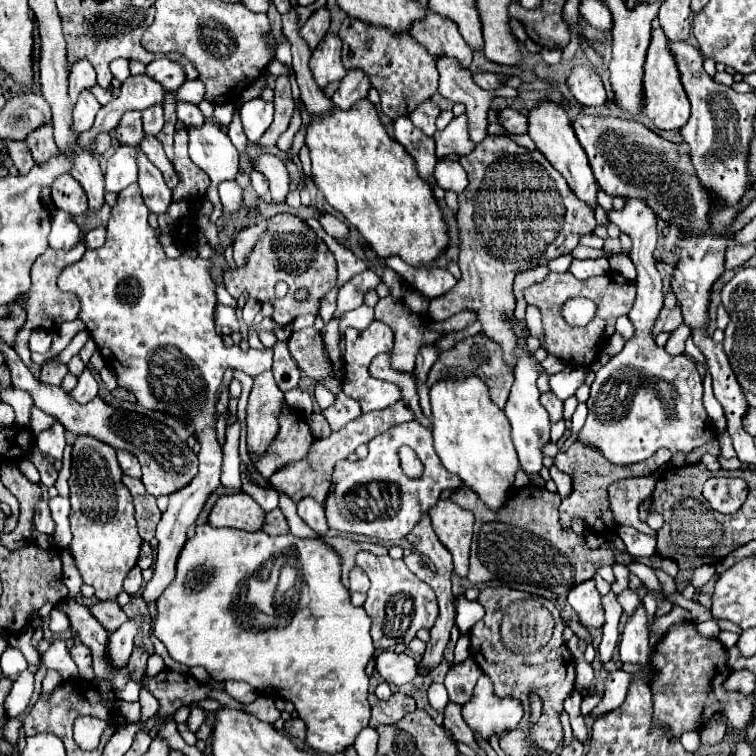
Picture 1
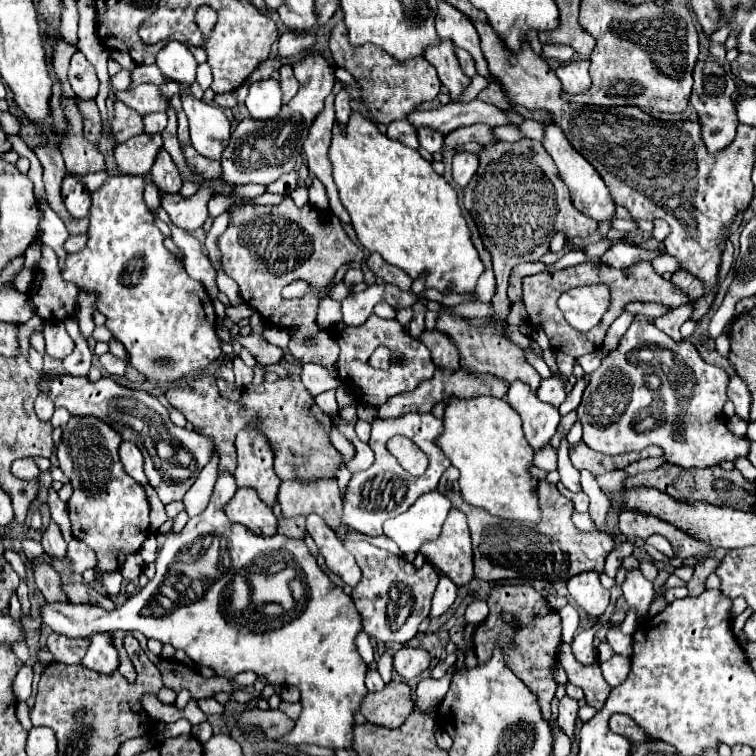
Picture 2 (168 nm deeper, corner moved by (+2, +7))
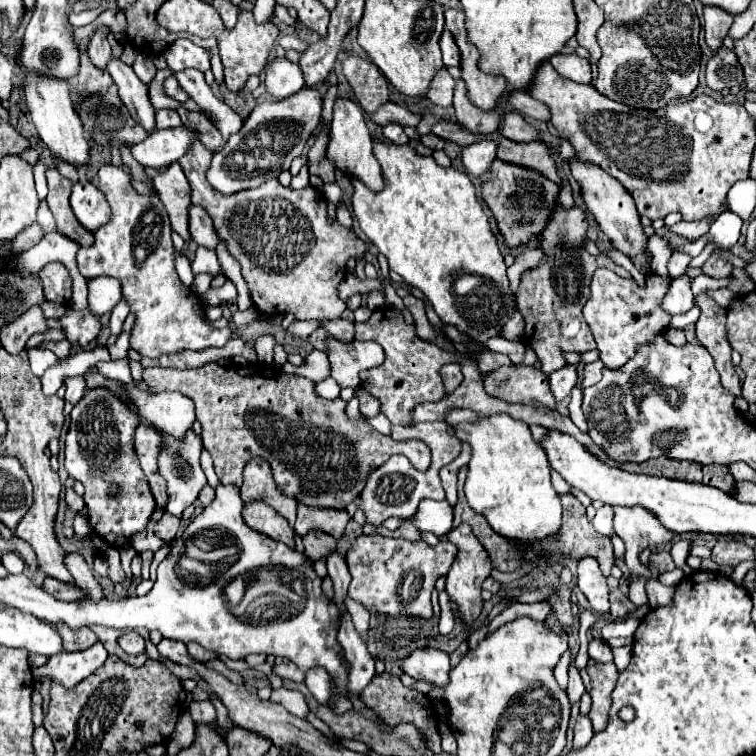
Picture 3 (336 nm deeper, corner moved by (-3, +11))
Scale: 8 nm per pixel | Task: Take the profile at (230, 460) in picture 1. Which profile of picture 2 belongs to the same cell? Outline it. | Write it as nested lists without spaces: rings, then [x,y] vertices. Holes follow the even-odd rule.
[[[232,473],[218,475],[208,507],[200,515],[188,519],[186,527],[180,533],[168,535],[168,539],[164,541],[164,545],[156,557],[156,577],[144,589],[140,589],[140,593],[128,597],[128,601],[122,607],[116,607],[114,611],[108,613],[108,611],[104,611],[100,607],[92,607],[92,605],[50,603],[48,607],[42,609],[42,619],[48,627],[52,627],[52,631],[56,631],[60,635],[68,635],[68,637],[92,637],[98,631],[110,631],[110,633],[114,633],[114,631],[140,631],[148,639],[158,639],[162,643],[170,643],[174,649],[186,651],[186,655],[194,663],[210,667],[220,677],[234,679],[234,675],[238,675],[242,671],[254,671],[258,677],[266,677],[266,681],[270,685],[282,685],[282,687],[292,685],[300,691],[302,713],[300,713],[300,719],[296,721],[296,727],[280,741],[294,743],[294,745],[312,743],[312,745],[320,745],[320,747],[328,747],[328,749],[352,749],[352,745],[354,745],[354,739],[352,739],[354,713],[360,711],[360,705],[368,693],[368,689],[364,685],[368,667],[362,661],[358,647],[354,643],[358,633],[362,631],[362,615],[358,613],[352,597],[346,595],[342,587],[334,585],[330,581],[330,577],[320,569],[320,565],[316,563],[316,557],[308,551],[308,547],[302,539],[290,539],[284,535],[272,535],[272,537],[260,535],[258,537],[250,529],[246,529],[244,525],[228,521],[228,517],[224,515],[224,505],[228,503],[228,499],[232,499],[232,495],[238,489],[234,479],[236,477]],[[240,541],[244,543],[244,547],[238,547]],[[272,549],[286,549],[288,553],[292,553],[296,563],[304,571],[308,583],[312,583],[312,585],[308,585],[306,609],[296,619],[292,619],[288,625],[268,625],[268,627],[260,625],[260,631],[256,631],[256,627],[250,629],[244,623],[228,621],[224,617],[222,607],[224,607],[224,589],[228,587],[228,583],[232,581],[232,575],[236,573],[236,567],[230,567],[230,565],[250,565],[258,557],[258,553],[268,553]],[[164,583],[170,583],[170,589],[172,589],[170,603],[164,603],[164,597],[160,593]]]

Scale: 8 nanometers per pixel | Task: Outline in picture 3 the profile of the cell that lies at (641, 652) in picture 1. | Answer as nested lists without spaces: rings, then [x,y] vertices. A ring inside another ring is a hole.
[[[639,505],[633,507],[613,507],[613,529],[625,541],[625,563],[631,573],[647,577],[647,569],[639,563],[639,553],[647,547],[671,542],[673,533],[657,521],[657,517]]]

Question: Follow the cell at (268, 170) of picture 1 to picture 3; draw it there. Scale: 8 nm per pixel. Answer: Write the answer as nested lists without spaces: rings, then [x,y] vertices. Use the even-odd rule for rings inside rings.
[[[301,89],[301,93],[277,103],[259,103],[243,127],[229,137],[225,147],[213,155],[211,167],[207,171],[207,181],[215,191],[223,195],[233,195],[243,189],[253,189],[265,183],[269,177],[279,175],[289,169],[291,161],[301,155],[313,129],[319,125],[323,101],[319,91]]]

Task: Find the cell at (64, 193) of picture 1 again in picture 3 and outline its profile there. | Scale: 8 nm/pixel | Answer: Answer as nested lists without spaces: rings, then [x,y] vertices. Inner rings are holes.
[[[81,179],[79,183],[73,185],[71,207],[77,221],[91,233],[107,225],[111,219],[111,209],[109,203],[105,201],[105,195],[87,179]]]

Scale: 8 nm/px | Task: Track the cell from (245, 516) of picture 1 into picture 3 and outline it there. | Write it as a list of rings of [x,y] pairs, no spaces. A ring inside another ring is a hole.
[[[253,501],[253,505],[245,505],[243,521],[257,533],[263,533],[295,549],[295,533],[289,527],[289,523],[283,517],[279,517],[275,509],[269,509],[269,505],[265,505],[263,501]]]

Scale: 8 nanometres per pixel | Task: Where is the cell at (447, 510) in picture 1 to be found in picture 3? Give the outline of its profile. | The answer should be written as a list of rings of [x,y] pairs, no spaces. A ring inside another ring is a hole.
[[[459,525],[457,529],[447,533],[447,539],[453,541],[459,547],[459,553],[453,561],[453,567],[447,573],[447,583],[445,583],[445,591],[449,593],[451,601],[457,605],[459,609],[459,617],[465,623],[467,629],[471,629],[471,625],[477,621],[477,617],[481,615],[483,609],[483,597],[481,597],[481,583],[491,575],[493,567],[489,561],[489,555],[485,553],[483,545],[477,541],[477,537],[473,537],[473,531],[467,525]]]

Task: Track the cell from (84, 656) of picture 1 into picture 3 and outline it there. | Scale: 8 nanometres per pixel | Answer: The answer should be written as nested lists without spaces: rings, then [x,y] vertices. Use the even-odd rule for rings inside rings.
[[[59,623],[57,631],[65,637],[65,651],[81,651],[97,643],[97,635],[91,629],[69,629],[65,623]]]

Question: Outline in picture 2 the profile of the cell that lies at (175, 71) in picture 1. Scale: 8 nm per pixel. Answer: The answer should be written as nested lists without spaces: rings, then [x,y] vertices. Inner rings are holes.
[[[170,41],[156,57],[156,65],[164,77],[192,85],[196,79],[196,61],[190,49],[180,41]]]

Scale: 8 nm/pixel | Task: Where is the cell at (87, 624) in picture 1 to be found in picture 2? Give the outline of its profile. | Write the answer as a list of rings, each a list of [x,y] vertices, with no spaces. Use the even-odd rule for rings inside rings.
[[[32,559],[32,565],[34,565],[34,575],[36,575],[36,587],[42,591],[46,601],[48,603],[56,603],[56,601],[68,603],[58,571],[54,571],[52,565],[38,563],[38,559]]]

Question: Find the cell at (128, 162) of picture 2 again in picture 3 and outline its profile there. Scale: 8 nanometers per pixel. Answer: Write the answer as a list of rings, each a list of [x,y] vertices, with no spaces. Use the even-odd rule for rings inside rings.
[[[185,125],[175,129],[155,129],[155,133],[141,145],[135,145],[131,153],[145,169],[165,169],[173,161],[179,161],[195,141],[199,141],[199,133]]]

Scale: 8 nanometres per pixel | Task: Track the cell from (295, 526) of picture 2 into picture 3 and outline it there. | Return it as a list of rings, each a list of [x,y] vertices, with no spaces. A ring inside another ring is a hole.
[[[309,533],[307,537],[303,537],[303,547],[305,555],[315,563],[323,557],[329,557],[337,549],[337,541],[327,533]]]

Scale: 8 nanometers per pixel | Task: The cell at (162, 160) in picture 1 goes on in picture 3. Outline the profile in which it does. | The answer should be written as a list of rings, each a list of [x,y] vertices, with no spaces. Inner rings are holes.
[[[173,163],[163,173],[153,177],[153,187],[157,189],[173,231],[177,231],[187,243],[191,241],[189,235],[189,207],[191,207],[191,187],[179,163]]]

